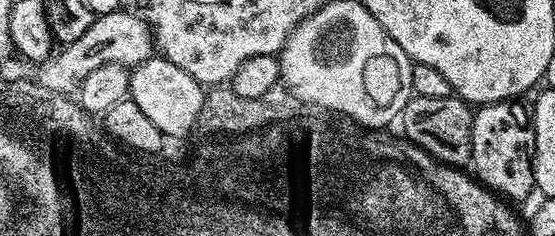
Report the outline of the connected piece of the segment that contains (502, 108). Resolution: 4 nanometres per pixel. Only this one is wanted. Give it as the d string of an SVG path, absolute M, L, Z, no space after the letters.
M521 101L487 103L478 106L473 117L471 145L473 146L471 171L478 183L482 183L490 191L509 201L525 199L529 194L534 194L535 133L528 106L524 107Z

